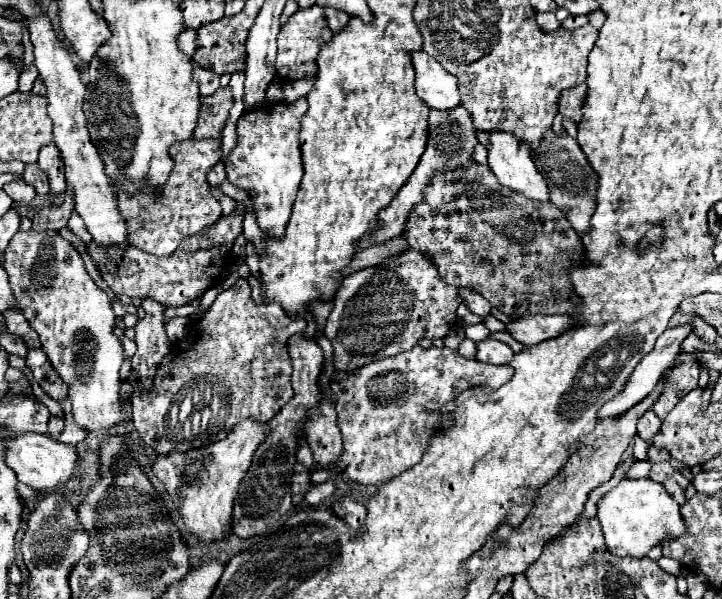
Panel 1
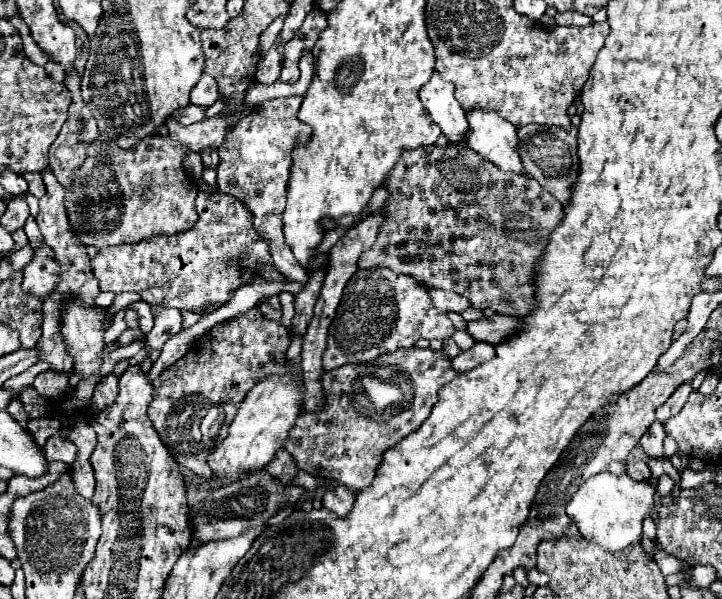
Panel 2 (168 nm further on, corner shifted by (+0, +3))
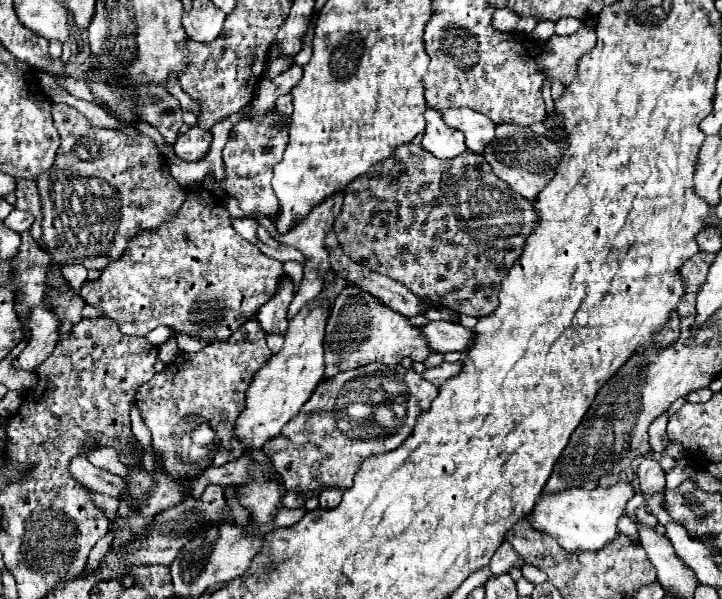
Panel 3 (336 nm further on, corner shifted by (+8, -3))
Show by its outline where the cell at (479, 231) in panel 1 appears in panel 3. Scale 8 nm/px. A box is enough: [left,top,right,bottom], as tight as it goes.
[334,144,538,318]

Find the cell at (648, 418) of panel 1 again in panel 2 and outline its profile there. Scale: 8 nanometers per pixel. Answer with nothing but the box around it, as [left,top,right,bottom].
[640,420,666,460]

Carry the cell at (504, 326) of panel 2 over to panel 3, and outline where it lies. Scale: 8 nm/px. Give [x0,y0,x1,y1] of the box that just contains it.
[420,320,474,354]

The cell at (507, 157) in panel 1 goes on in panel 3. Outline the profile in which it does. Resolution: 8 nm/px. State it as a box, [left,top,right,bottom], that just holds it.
[442,108,496,152]

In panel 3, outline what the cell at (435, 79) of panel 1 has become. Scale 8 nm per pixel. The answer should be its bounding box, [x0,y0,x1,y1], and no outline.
[422,106,468,158]

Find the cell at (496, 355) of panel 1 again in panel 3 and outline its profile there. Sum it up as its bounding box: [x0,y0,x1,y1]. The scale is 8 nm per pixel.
[422,360,462,386]

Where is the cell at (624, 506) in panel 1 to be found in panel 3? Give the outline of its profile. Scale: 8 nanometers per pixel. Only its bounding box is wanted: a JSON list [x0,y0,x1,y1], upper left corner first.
[530,482,634,550]

